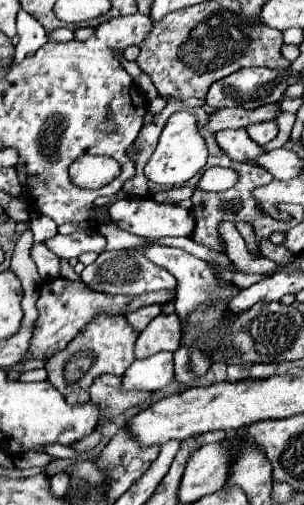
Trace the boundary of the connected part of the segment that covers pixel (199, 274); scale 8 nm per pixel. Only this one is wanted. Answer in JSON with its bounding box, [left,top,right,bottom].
[139,242,239,322]

